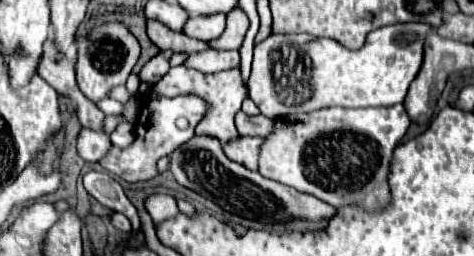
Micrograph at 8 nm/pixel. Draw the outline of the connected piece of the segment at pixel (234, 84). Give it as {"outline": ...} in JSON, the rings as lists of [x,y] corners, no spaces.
{"outline":[[[185,65],[171,67],[169,73],[153,87],[153,91],[157,95],[167,95],[167,97],[175,97],[175,95],[197,95],[201,99],[205,99],[205,103],[207,103],[207,115],[199,121],[199,125],[195,129],[195,135],[217,137],[221,141],[221,145],[237,137],[237,129],[235,129],[235,123],[233,123],[233,117],[241,109],[243,99],[247,97],[247,85],[245,85],[245,81],[241,77],[239,67],[211,74],[203,74],[195,71],[195,69],[189,69]]]}

